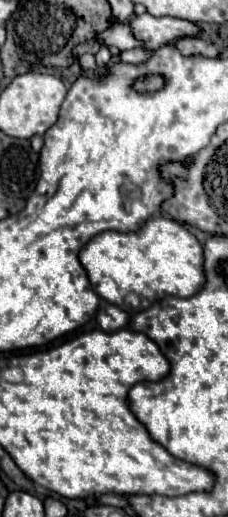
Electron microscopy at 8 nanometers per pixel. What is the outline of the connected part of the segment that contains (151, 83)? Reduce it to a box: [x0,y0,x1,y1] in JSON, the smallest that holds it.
[136,76,164,92]

